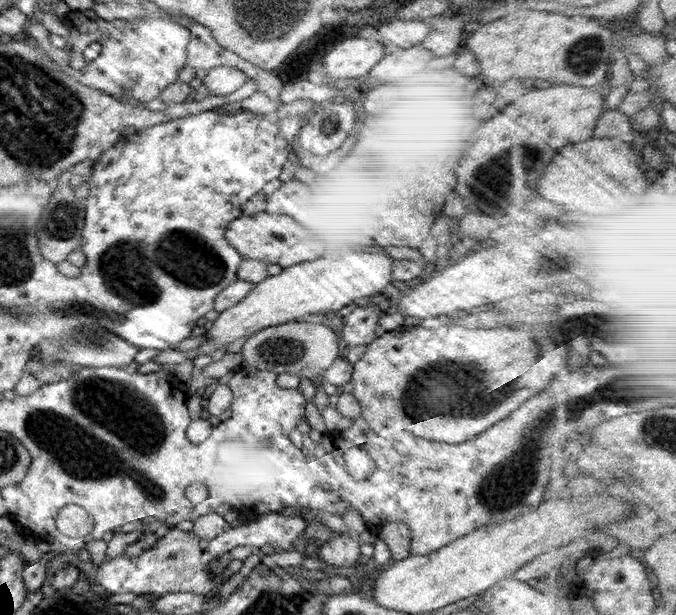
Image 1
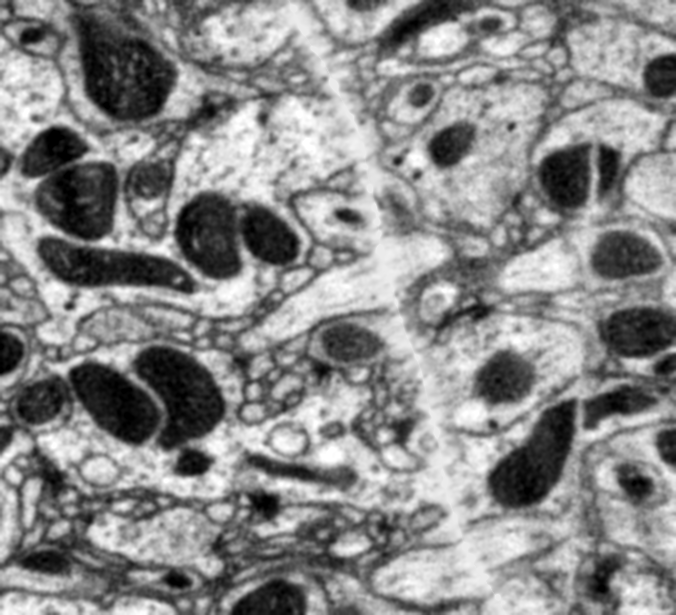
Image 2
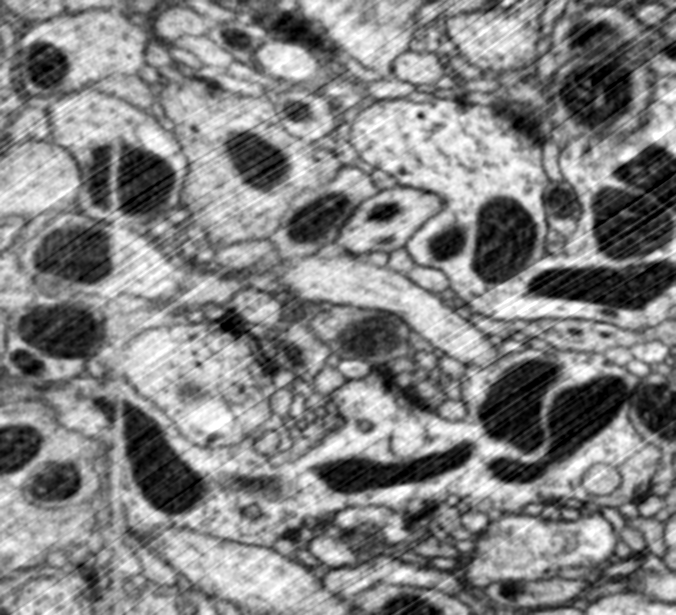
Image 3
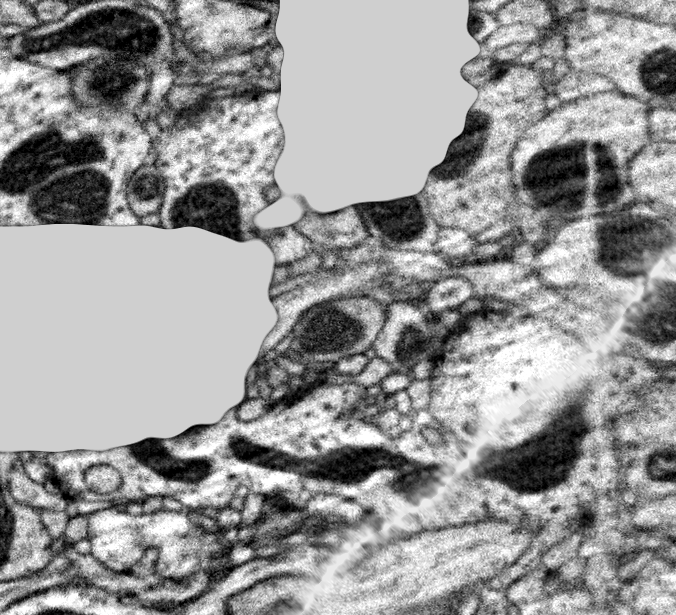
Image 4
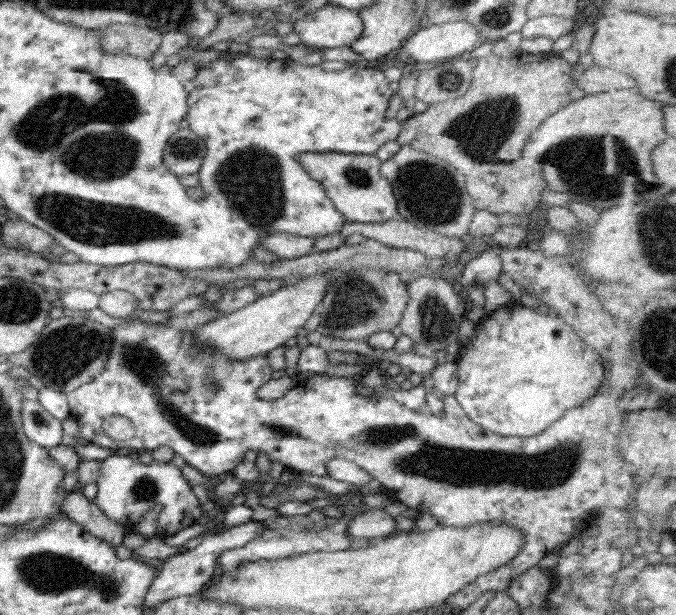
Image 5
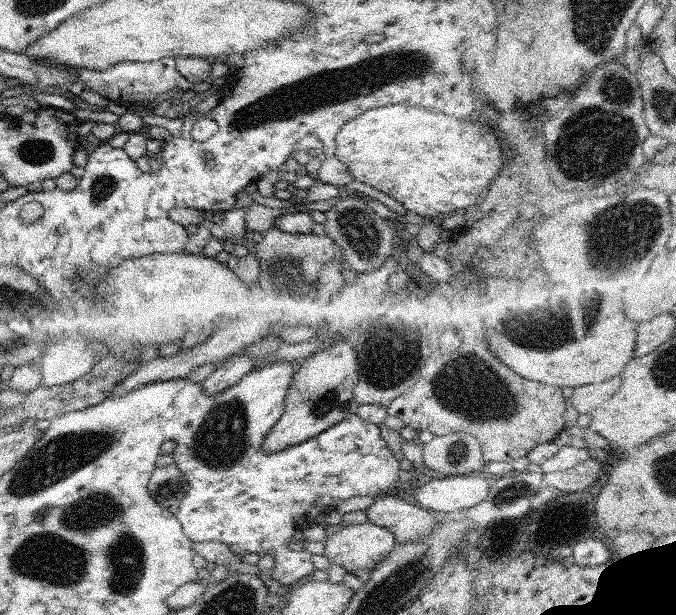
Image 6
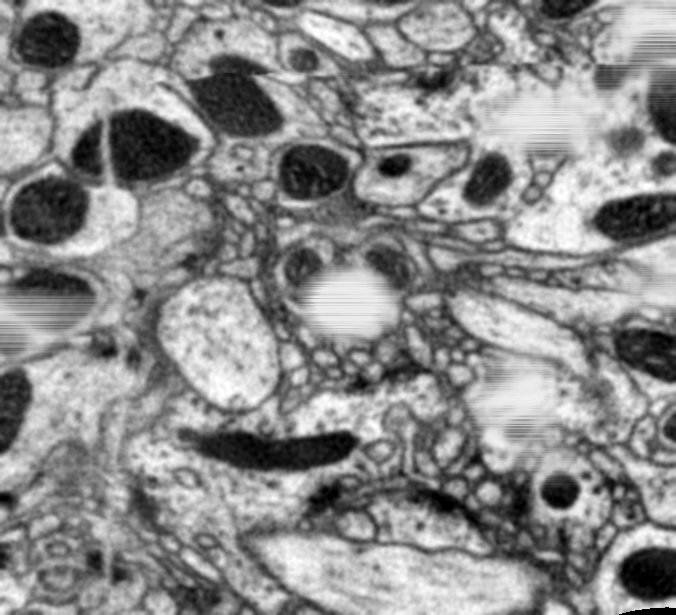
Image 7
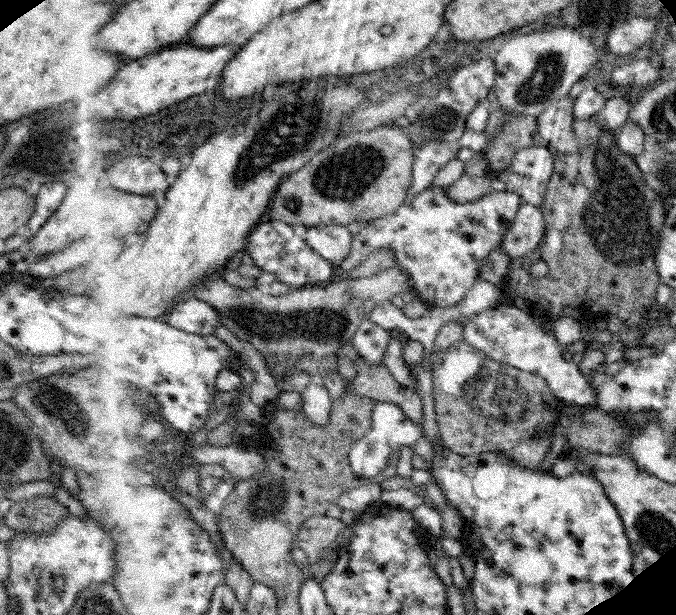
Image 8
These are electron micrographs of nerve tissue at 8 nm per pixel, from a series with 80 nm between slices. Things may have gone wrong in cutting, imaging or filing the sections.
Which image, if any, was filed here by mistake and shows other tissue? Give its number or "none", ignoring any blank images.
8

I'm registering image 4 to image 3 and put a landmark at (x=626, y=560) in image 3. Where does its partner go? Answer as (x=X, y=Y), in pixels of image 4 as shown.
(x=79, y=556)

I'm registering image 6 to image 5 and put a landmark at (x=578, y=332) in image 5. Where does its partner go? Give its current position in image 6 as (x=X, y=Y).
(x=496, y=187)

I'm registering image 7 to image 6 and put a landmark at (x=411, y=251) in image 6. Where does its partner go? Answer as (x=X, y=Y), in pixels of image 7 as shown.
(x=266, y=244)

